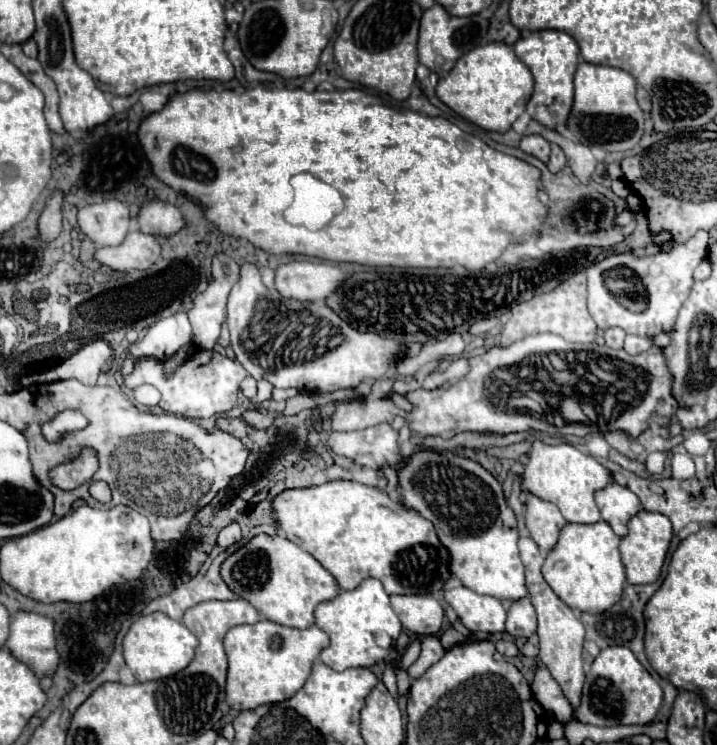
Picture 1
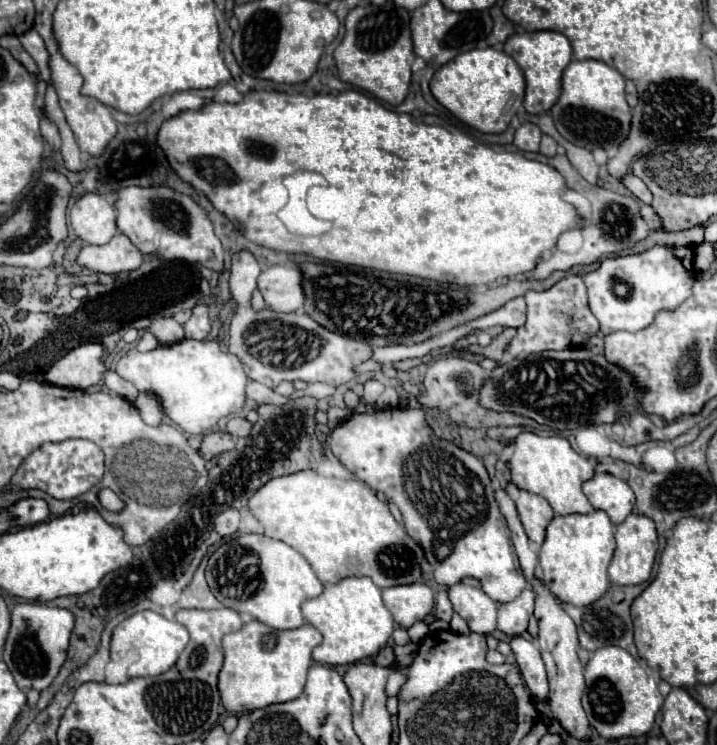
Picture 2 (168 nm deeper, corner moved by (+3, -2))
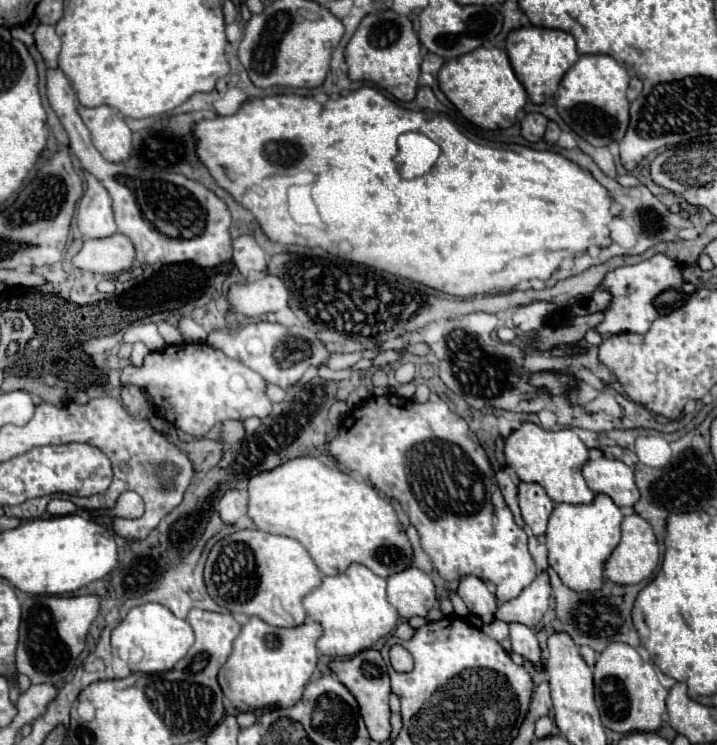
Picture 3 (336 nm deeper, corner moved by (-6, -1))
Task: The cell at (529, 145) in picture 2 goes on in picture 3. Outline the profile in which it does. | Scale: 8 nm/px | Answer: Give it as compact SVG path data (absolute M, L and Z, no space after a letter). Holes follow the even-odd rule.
M529 113L523 121L521 121L521 135L529 141L529 143L537 143L543 139L547 129L547 117L543 117L541 113Z

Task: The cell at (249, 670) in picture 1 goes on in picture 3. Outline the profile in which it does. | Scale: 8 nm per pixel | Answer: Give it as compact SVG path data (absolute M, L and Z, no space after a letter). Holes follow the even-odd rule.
M251 617L247 625L243 625L241 633L237 635L235 643L233 643L233 653L229 655L227 663L221 667L219 671L219 685L225 693L225 697L233 703L235 709L239 711L257 711L261 707L293 707L303 691L305 685L309 683L315 667L317 667L317 639L323 635L323 627L315 621L307 621L299 627L291 627L291 629L281 629L281 627L273 627L265 621L261 621L259 617Z

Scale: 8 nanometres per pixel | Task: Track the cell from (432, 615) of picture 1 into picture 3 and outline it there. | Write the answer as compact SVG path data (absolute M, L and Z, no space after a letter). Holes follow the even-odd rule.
M409 567L387 579L387 599L403 619L417 615L427 617L427 613L437 605L437 591L427 573Z

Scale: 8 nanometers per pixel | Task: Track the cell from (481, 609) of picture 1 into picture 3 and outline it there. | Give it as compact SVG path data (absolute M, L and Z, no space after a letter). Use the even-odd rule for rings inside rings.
M465 577L459 583L457 595L465 601L467 609L473 615L477 615L485 625L495 621L495 611L497 611L495 595L487 591L485 583L479 577Z

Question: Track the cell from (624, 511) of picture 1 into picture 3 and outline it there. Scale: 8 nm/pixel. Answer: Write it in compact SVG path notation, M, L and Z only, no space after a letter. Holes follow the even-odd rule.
M605 455L589 461L583 467L583 477L593 493L609 495L617 507L633 507L641 497L633 471L619 459Z

